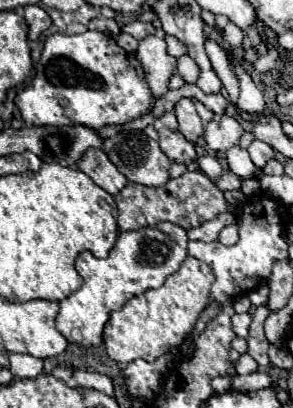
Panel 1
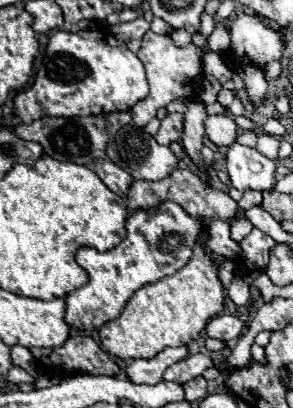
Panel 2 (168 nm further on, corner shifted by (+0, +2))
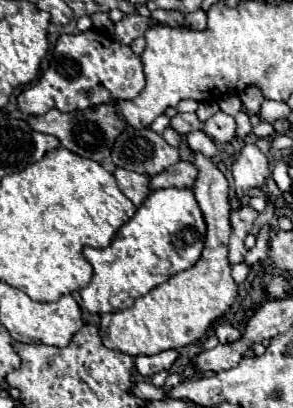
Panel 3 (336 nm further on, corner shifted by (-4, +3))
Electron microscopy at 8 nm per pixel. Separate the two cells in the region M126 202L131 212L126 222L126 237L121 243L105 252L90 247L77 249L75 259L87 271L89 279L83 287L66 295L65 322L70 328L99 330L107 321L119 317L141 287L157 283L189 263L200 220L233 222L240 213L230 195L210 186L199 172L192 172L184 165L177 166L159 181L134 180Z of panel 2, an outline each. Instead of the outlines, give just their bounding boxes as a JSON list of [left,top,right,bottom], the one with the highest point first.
[[126,165,240,222],[65,200,200,330]]

